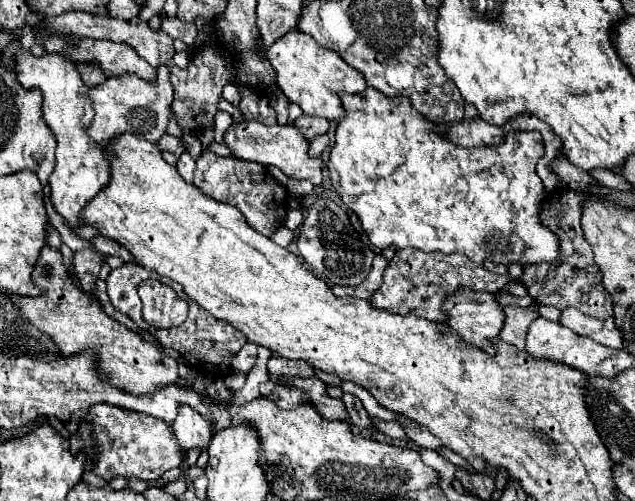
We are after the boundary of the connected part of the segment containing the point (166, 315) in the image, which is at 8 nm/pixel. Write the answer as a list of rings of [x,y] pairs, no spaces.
[[[148,279],[138,287],[143,318],[152,327],[176,327],[188,317],[188,303],[176,295],[170,285]]]

